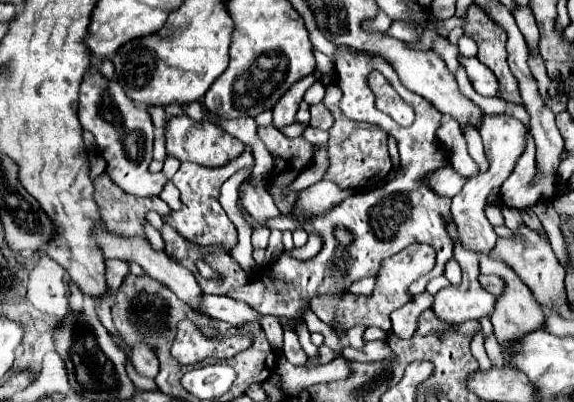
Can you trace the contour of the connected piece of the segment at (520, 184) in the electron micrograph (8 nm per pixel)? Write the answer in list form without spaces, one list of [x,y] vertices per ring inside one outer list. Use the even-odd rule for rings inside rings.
[[[530,138],[524,154],[520,156],[514,172],[503,184],[508,193],[501,193],[502,203],[518,210],[530,208],[536,202],[552,200],[556,194],[556,176],[546,176],[536,180],[536,160],[534,160],[534,140]]]

